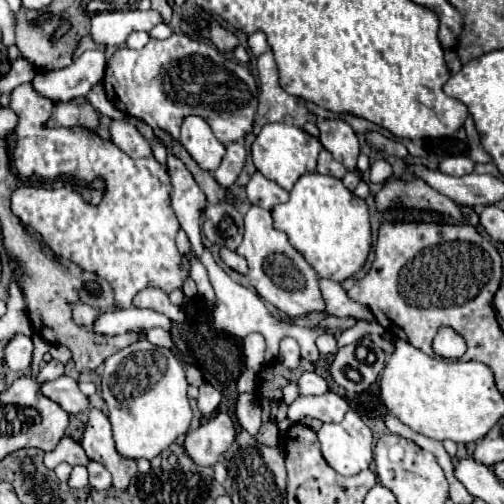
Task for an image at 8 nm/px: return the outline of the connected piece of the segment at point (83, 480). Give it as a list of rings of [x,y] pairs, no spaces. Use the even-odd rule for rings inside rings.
[[[75,465],[73,467],[73,471],[71,471],[71,475],[69,475],[69,481],[67,481],[73,489],[83,489],[83,487],[87,487],[89,485],[89,481],[87,481],[87,469],[83,467],[83,465]]]

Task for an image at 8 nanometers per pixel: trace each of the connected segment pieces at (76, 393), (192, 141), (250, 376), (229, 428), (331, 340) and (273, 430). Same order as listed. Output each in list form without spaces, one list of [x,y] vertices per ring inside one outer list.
[[[67,375],[53,379],[53,381],[47,381],[41,387],[41,393],[45,393],[55,403],[59,403],[69,415],[83,413],[85,409],[91,407],[89,397],[85,393],[81,393],[79,383],[73,377],[67,377]]]
[[[187,115],[181,125],[181,145],[201,169],[215,171],[225,155],[225,145],[213,135],[209,123],[199,115]]]
[[[245,369],[237,379],[237,387],[239,387],[239,393],[255,393],[257,391],[257,373],[253,373],[251,369]]]
[[[217,413],[207,423],[189,431],[183,441],[183,451],[197,465],[215,465],[217,459],[231,447],[235,425],[227,413]]]
[[[323,334],[316,339],[316,345],[322,355],[335,354],[338,351],[337,340],[331,334]]]
[[[275,421],[265,423],[259,429],[259,433],[257,433],[257,441],[261,445],[267,445],[267,447],[277,447],[279,445],[279,429],[277,429],[277,423]]]

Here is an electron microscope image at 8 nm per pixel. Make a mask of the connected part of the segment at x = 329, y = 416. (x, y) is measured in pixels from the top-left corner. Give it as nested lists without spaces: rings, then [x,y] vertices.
[[[327,391],[317,397],[305,397],[305,395],[297,397],[289,405],[287,417],[293,419],[295,423],[301,421],[303,417],[315,417],[323,423],[339,423],[347,411],[349,411],[349,403],[343,397]]]

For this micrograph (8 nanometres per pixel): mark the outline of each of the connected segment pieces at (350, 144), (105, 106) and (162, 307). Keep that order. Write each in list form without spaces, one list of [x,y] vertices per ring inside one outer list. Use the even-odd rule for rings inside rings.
[[[327,119],[323,123],[317,123],[317,127],[321,131],[319,141],[323,143],[323,147],[329,153],[333,153],[333,157],[339,159],[349,171],[355,171],[357,155],[359,155],[359,141],[351,125],[345,123],[343,119]],[[325,131],[333,131],[333,133],[327,135]]]
[[[97,85],[93,87],[93,91],[87,95],[87,99],[91,101],[91,105],[101,113],[101,115],[107,115],[111,119],[119,119],[119,121],[125,121],[129,115],[125,115],[123,111],[119,111],[117,107],[113,107],[113,103],[109,103],[109,99],[105,97],[105,89],[103,85]]]
[[[145,287],[141,289],[135,299],[133,299],[133,305],[135,307],[147,307],[147,309],[153,309],[153,311],[159,311],[163,315],[167,315],[171,321],[175,323],[181,323],[185,319],[185,313],[181,307],[173,305],[169,301],[169,293],[159,289],[159,287]]]

